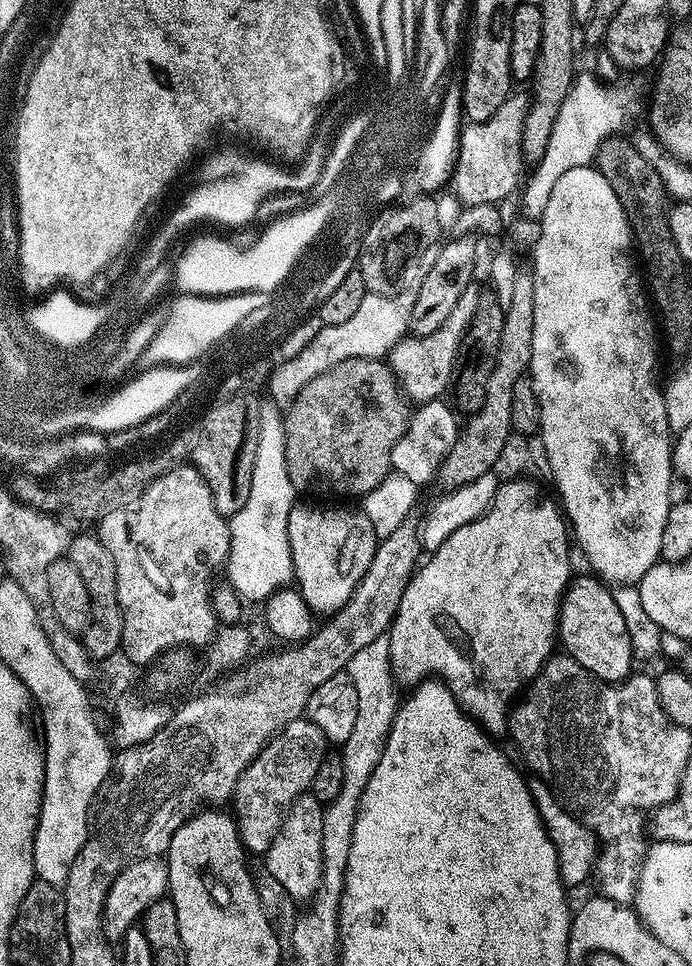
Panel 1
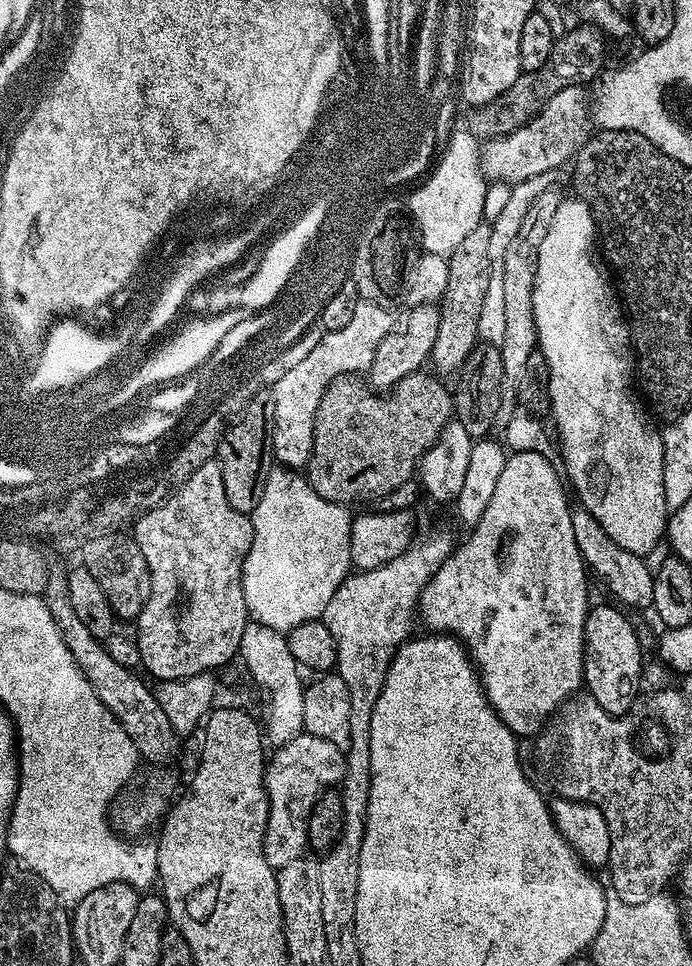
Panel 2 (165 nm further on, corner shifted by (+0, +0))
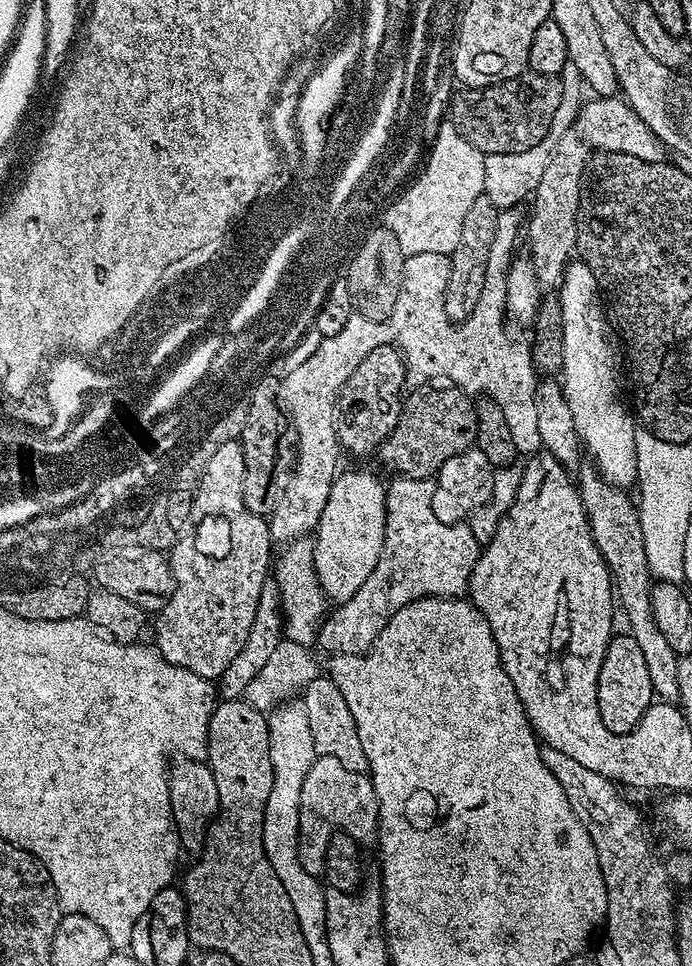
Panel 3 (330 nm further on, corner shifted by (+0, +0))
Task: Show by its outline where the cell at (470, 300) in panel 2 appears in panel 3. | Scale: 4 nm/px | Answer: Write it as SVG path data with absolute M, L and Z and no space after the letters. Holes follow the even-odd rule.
M482 195L475 199L473 206L463 219L462 236L457 239L457 248L448 261L450 278L446 282L444 309L446 316L455 324L469 319L478 298L481 297L482 285L485 283L486 264L490 259L490 246L494 246L494 234L498 230L500 212L491 204L490 198Z

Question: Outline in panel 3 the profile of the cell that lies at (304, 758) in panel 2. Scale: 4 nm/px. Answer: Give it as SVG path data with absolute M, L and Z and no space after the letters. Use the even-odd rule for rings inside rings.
M317 756L302 784L300 803L299 854L302 866L311 876L319 877L324 871L330 838L336 832L345 832L358 842L377 835L380 826L380 803L371 779L363 772L346 770L338 758Z

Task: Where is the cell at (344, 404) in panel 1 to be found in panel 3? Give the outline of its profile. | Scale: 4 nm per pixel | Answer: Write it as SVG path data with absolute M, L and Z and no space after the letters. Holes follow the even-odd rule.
M425 386L409 391L403 397L400 406L398 426L394 426L391 434L380 443L378 457L397 477L409 476L415 480L426 480L435 477L446 462L446 458L454 458L454 454L462 454L473 447L476 442L476 405L473 397L455 386Z

